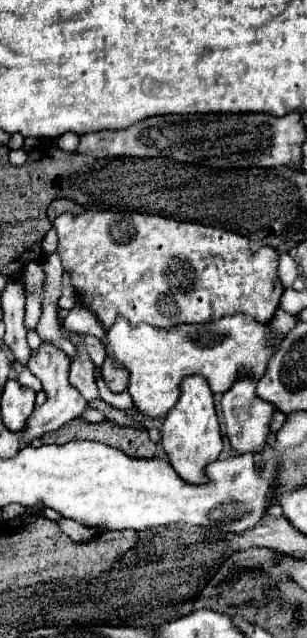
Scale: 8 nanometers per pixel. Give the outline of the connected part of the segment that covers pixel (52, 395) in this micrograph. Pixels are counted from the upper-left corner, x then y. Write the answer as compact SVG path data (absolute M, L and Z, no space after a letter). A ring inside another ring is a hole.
M42 341L42 345L32 351L26 367L42 381L46 401L44 401L44 405L36 407L34 413L30 415L30 421L26 423L26 435L24 435L22 447L30 445L30 441L40 437L40 433L48 433L48 431L58 429L60 425L64 425L64 423L68 423L68 421L72 421L76 417L82 417L84 409L88 407L84 397L68 383L68 355L62 349L58 349L54 343Z

